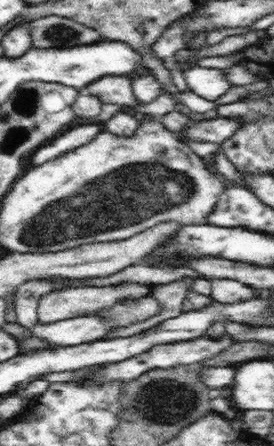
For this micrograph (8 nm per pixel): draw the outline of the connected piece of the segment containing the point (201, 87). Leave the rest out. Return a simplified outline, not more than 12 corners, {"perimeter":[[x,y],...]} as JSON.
{"perimeter":[[226,69],[183,72],[189,90],[210,101],[233,87]]}

